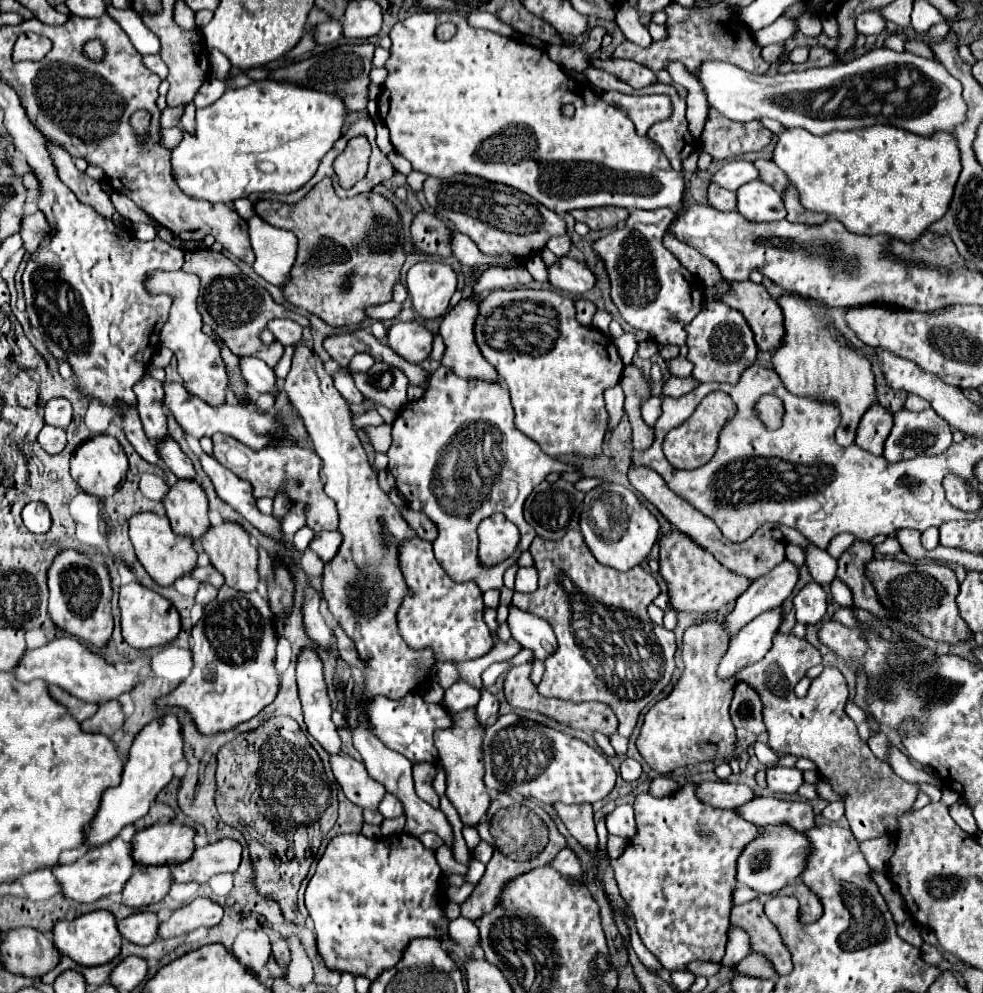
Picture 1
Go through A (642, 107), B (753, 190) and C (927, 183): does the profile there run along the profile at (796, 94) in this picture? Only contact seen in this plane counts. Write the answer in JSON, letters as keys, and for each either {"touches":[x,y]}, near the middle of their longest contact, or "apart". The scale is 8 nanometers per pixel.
{"A":"apart","B":"apart","C":{"touches":[867,127]}}

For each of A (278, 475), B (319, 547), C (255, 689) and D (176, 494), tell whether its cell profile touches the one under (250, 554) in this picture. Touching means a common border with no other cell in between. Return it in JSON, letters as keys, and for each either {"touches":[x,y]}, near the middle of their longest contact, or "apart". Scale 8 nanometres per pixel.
{"A":"apart","B":"apart","C":{"touches":[239,589]},"D":{"touches":[203,535]}}

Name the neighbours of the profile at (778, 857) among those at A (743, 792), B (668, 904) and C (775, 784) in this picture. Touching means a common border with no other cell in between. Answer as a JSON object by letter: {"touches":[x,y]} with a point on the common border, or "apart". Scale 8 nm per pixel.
{"A":"apart","B":{"touches":[745,847]},"C":"apart"}

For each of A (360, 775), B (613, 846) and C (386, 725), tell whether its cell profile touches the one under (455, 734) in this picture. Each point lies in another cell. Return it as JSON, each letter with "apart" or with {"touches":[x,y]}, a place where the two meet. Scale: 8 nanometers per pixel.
{"A":"apart","B":"apart","C":{"touches":[434,734]}}

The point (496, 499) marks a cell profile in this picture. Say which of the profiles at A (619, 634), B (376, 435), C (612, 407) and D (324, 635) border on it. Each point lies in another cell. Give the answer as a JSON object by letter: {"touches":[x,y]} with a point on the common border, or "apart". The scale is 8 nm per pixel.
{"A":{"touches":[532,542]},"B":{"touches":[391,438]},"C":"apart","D":"apart"}

